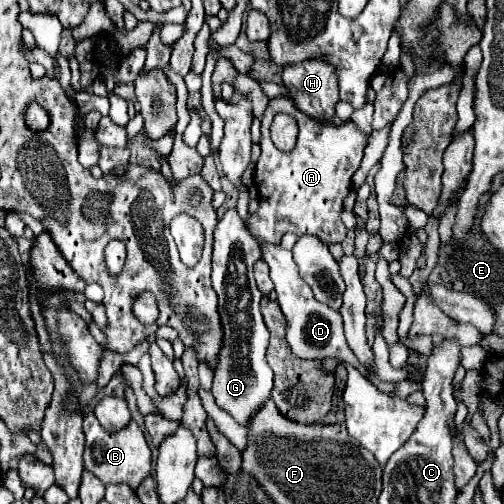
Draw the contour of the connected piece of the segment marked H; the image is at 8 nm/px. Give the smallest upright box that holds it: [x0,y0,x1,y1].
[284,60,338,120]

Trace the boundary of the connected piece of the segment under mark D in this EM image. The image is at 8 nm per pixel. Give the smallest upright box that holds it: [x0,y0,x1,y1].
[262,246,396,392]

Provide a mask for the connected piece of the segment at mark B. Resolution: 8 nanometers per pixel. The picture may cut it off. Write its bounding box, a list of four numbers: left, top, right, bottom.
[84,412,152,490]

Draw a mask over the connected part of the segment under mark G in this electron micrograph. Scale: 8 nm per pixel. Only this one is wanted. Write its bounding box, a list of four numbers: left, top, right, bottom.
[212,210,272,426]

